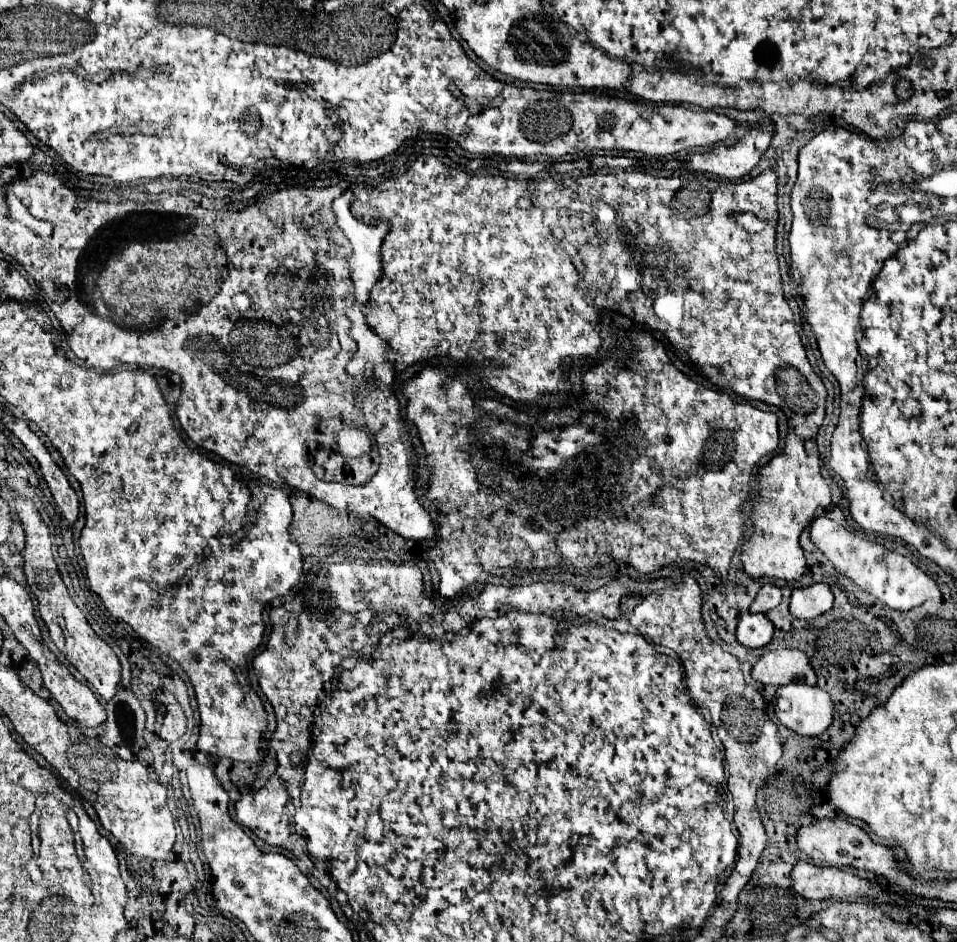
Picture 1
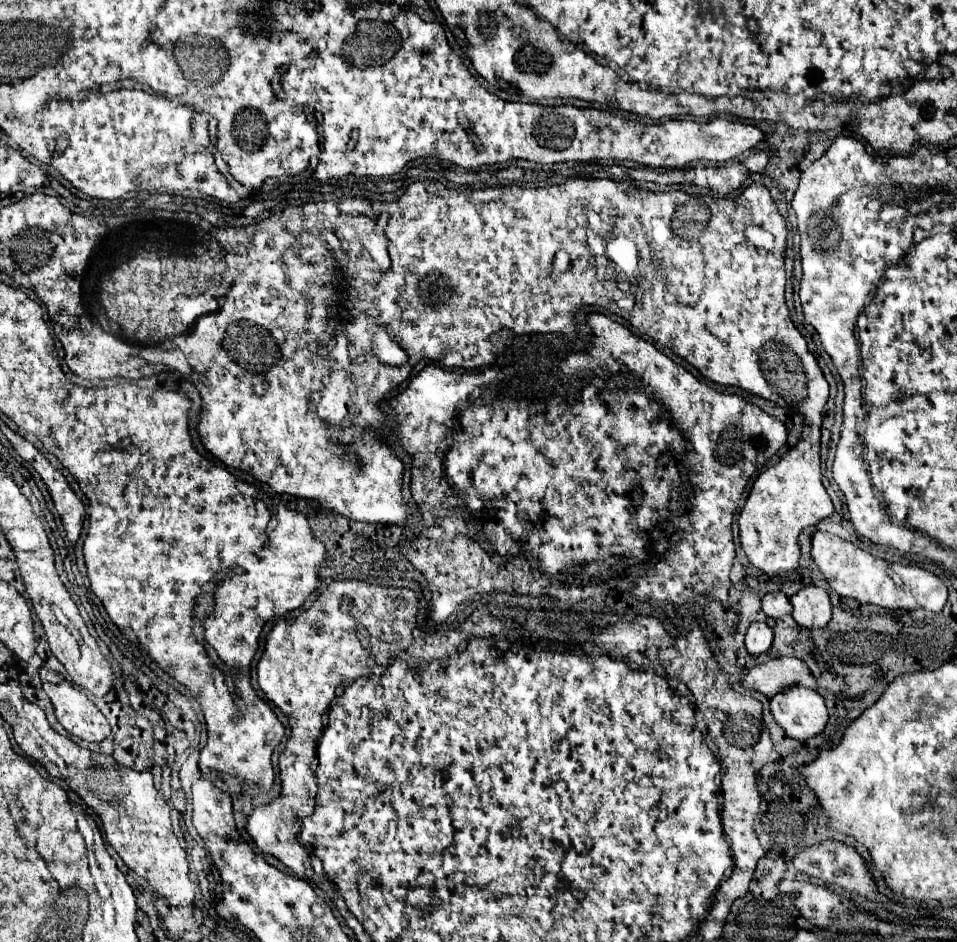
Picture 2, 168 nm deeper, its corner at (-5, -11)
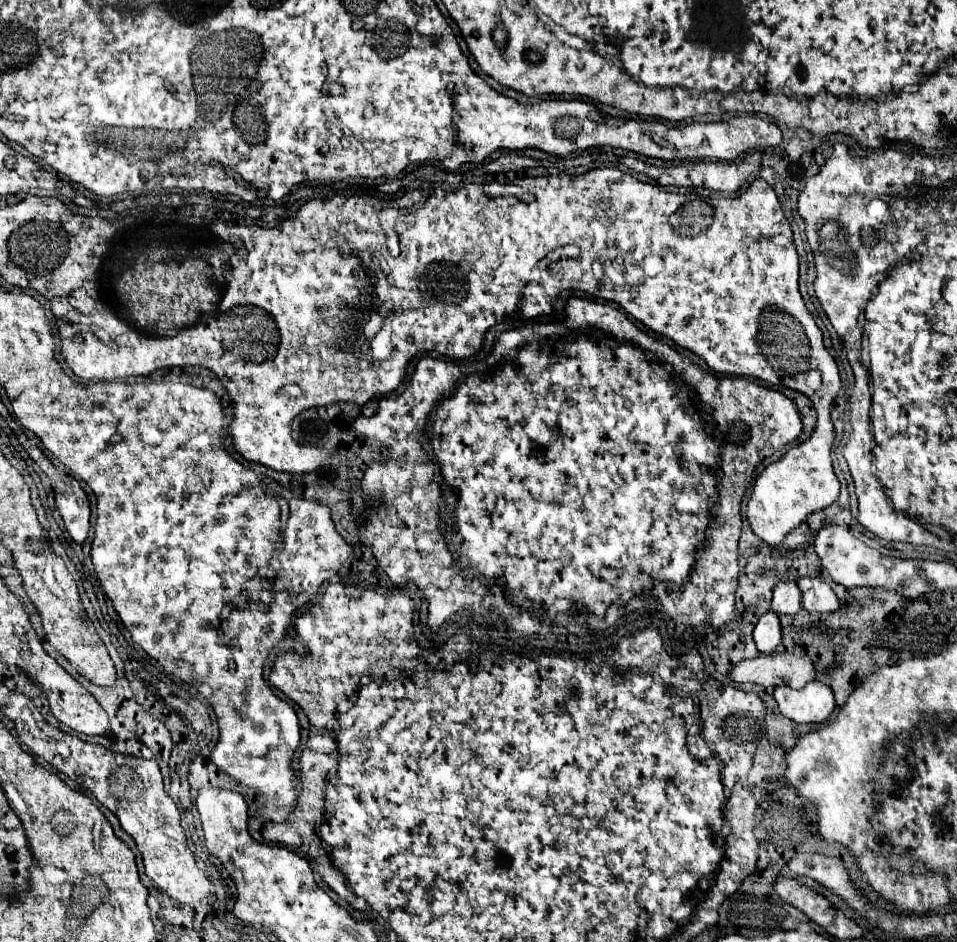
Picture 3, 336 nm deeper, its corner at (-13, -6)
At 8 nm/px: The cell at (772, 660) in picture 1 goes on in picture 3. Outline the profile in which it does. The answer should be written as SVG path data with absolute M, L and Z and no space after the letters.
M772 653L738 663L728 677L736 683L754 683L762 687L788 685L800 689L814 679L814 665L806 655Z

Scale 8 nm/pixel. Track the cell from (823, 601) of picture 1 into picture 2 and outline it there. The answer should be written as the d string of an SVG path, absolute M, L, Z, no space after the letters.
M806 586L790 598L792 618L804 628L824 628L832 616L832 602L824 588Z

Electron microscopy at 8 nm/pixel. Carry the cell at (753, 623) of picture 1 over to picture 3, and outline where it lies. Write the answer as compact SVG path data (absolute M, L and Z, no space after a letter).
M768 611L762 615L754 627L754 641L760 653L774 653L774 649L780 645L782 633L780 633L780 623L778 615Z

